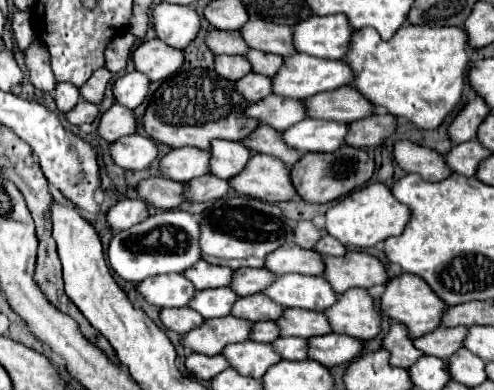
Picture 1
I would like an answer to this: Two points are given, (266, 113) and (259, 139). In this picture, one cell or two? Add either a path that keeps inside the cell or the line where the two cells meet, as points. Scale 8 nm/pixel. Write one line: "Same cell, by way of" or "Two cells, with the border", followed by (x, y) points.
Two cells, with the border (259, 123), (271, 126), (274, 130), (277, 130), (281, 133)

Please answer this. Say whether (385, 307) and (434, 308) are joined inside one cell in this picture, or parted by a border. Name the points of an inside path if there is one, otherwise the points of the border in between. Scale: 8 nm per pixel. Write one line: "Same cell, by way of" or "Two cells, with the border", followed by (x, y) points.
Same cell, by way of (393, 301), (428, 310)

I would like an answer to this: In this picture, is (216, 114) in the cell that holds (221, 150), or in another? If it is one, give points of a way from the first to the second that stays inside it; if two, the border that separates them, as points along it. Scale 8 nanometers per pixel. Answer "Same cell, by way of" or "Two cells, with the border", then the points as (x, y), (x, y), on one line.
Two cells, with the border (209, 151), (210, 142), (217, 141), (217, 139), (227, 141), (242, 141)

